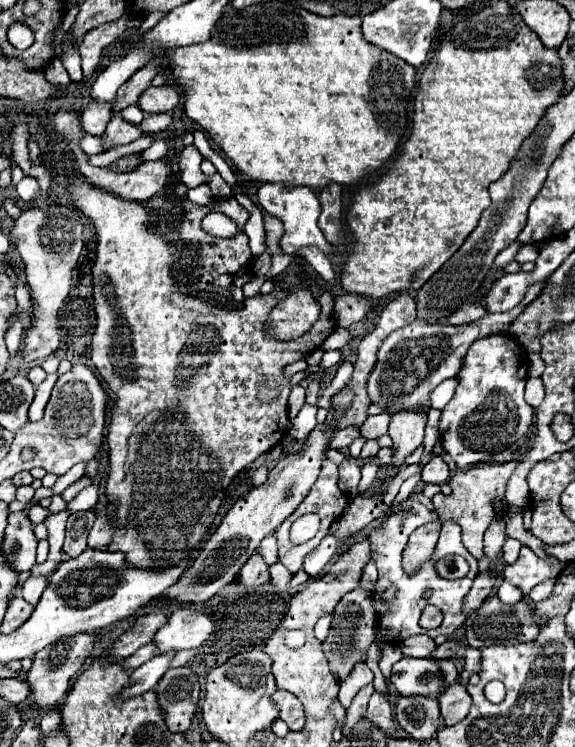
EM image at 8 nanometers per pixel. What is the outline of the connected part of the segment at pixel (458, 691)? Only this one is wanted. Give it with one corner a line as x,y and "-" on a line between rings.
452,684
438,696
438,702
440,702
440,712
444,718
444,724
452,726
466,718
472,698
468,696
468,692
462,684

